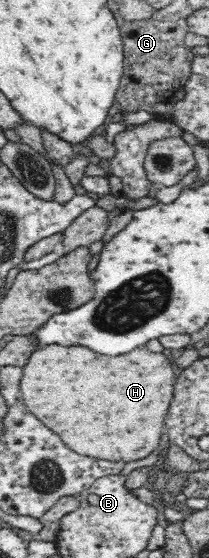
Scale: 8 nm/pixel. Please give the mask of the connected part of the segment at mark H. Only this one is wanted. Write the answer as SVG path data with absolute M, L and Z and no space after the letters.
M51 344L34 351L22 367L20 393L28 411L57 433L69 449L97 459L127 463L145 459L156 451L165 425L165 413L173 401L173 383L175 373L163 351L155 353L141 346L127 355L107 357L87 347Z

